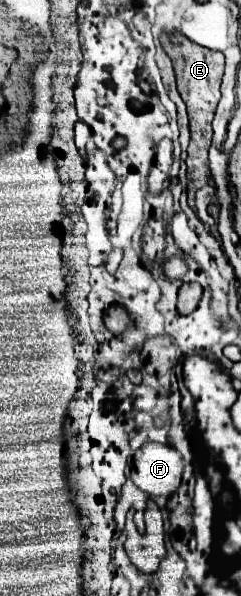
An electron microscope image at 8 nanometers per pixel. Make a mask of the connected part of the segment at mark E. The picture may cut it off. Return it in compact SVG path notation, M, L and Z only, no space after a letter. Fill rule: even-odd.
M163 32L159 36L163 50L167 52L167 56L173 60L175 66L175 74L177 74L177 90L183 98L183 102L187 104L187 112L189 112L189 130L191 130L191 144L187 148L187 192L189 192L189 202L195 202L195 192L203 186L209 184L209 164L207 164L207 150L211 144L211 120L217 108L217 102L221 98L219 92L219 84L221 84L221 76L223 76L223 54L203 48L195 42L191 42L189 38L185 38L179 32Z

